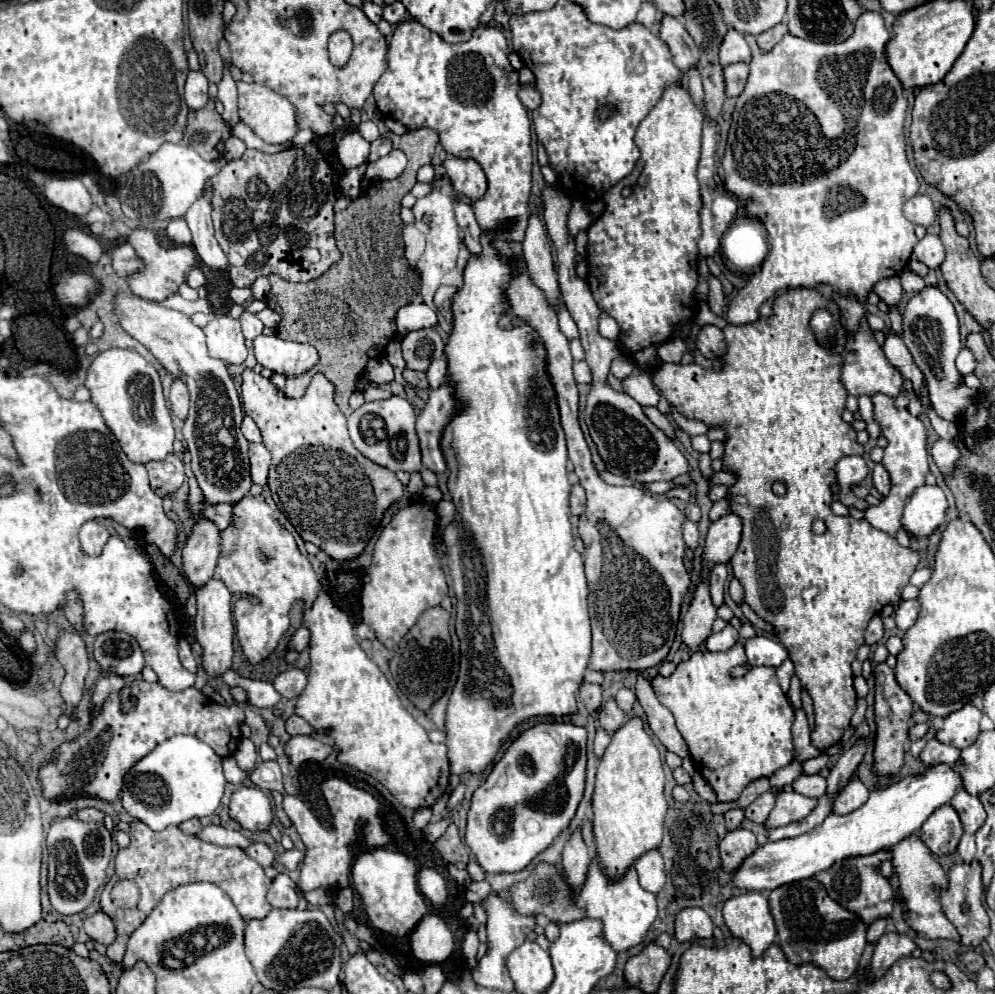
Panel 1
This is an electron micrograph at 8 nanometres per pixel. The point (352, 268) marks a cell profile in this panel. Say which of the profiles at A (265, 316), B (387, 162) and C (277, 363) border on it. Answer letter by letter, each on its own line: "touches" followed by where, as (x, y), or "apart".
A: touches (277, 313)
B: touches (400, 173)
C: touches (301, 343)

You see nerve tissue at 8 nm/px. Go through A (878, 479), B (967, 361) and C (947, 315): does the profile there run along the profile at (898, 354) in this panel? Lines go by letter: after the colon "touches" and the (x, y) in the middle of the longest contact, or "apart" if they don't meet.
A: apart
B: apart
C: touches (912, 358)

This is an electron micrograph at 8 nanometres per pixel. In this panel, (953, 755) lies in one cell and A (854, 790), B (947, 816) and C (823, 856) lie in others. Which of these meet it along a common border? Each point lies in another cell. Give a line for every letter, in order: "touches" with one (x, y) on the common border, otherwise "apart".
A: apart
B: apart
C: touches (938, 763)

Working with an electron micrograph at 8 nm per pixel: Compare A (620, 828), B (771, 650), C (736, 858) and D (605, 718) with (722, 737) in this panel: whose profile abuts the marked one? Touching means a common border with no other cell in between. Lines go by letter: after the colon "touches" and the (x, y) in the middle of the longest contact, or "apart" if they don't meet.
A: apart
B: touches (744, 651)
C: apart
D: apart

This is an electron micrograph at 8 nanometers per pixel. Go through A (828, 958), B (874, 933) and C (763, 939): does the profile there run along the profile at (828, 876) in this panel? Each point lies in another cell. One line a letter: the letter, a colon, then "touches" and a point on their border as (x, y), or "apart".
A: touches (840, 903)
B: touches (876, 919)
C: apart

